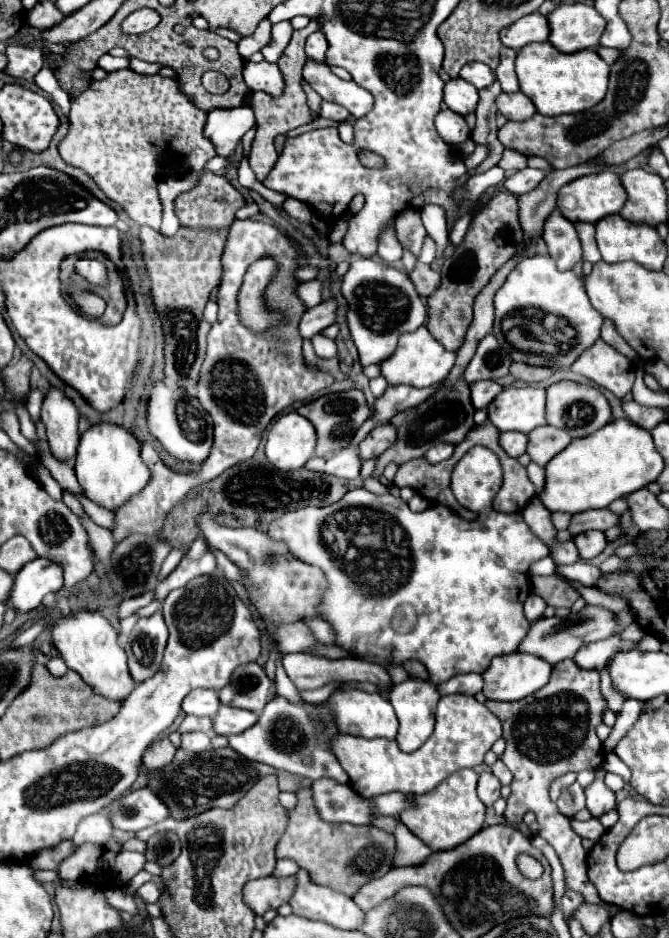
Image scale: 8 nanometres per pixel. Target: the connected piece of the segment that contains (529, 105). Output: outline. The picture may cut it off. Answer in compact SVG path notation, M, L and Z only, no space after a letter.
M503 92L503 94L499 94L497 108L507 120L517 120L517 116L529 116L531 118L537 112L535 104L523 92L515 92L515 94Z

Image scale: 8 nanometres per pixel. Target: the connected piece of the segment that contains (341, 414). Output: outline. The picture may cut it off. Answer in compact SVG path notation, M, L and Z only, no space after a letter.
M347 390L347 392L335 392L335 394L321 396L309 404L299 406L297 412L301 416L309 418L313 422L313 426L317 428L315 456L331 456L331 454L343 450L349 444L353 432L371 416L371 408L361 390Z

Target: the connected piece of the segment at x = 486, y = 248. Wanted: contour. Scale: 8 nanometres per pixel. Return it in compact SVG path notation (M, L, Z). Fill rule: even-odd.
M509 192L497 194L493 200L485 204L485 208L471 220L469 230L465 234L465 240L461 246L455 248L451 258L445 258L441 278L441 288L427 298L429 306L429 320L427 328L435 336L437 342L441 342L449 350L459 350L467 328L473 320L473 300L475 296L489 284L491 276L517 254L519 246L525 240L525 234L519 224L519 206L517 198Z

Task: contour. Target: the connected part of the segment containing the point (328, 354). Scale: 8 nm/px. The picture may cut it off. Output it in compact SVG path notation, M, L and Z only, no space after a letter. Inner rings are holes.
M321 334L313 336L313 348L315 348L315 354L321 356L321 358L335 358L337 356L337 346L335 346L335 340L329 340Z

